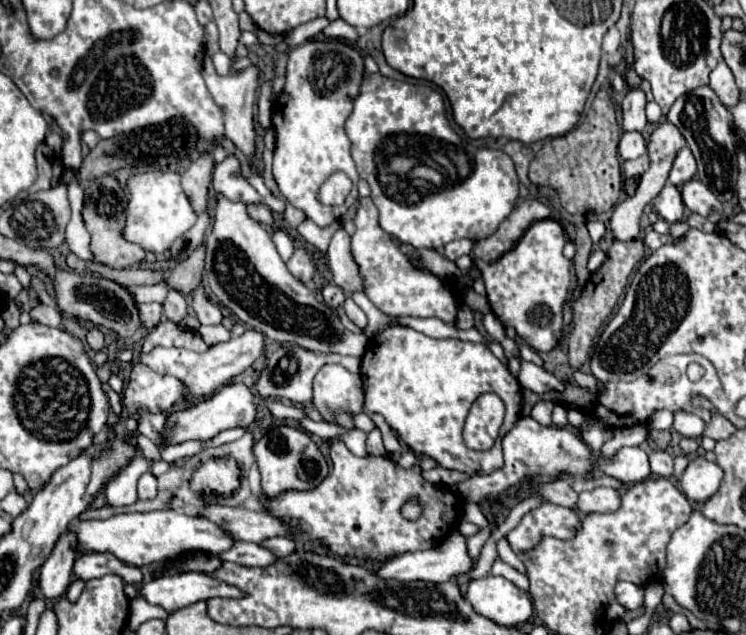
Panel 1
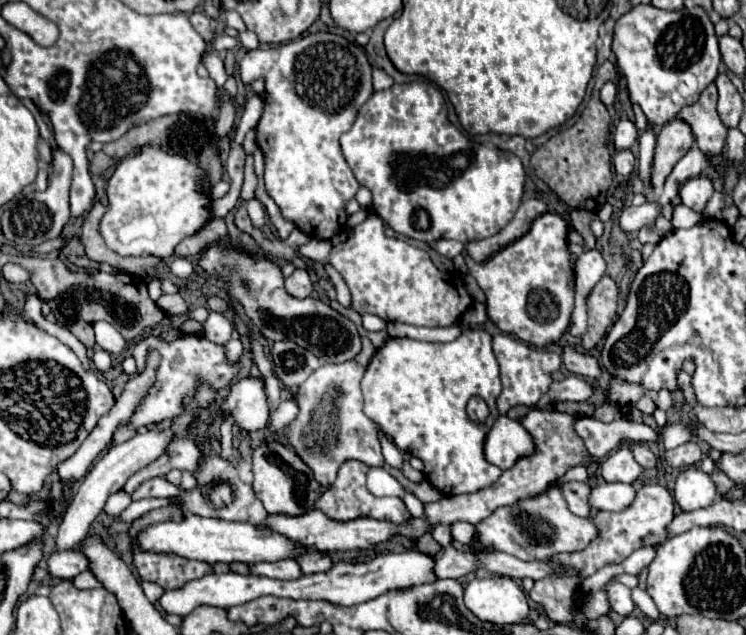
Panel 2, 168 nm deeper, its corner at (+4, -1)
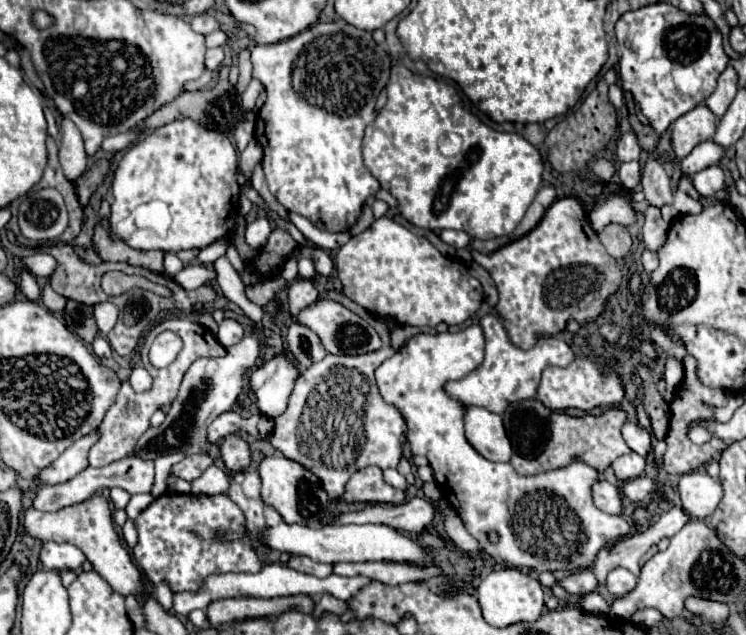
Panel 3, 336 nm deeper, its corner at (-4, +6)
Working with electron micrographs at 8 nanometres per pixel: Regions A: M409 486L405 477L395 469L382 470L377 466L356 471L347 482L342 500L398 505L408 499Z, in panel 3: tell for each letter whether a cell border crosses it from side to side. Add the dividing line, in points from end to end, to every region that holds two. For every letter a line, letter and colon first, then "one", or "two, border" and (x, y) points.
A: two, border (384, 470), (383, 477), (389, 484), (406, 491)

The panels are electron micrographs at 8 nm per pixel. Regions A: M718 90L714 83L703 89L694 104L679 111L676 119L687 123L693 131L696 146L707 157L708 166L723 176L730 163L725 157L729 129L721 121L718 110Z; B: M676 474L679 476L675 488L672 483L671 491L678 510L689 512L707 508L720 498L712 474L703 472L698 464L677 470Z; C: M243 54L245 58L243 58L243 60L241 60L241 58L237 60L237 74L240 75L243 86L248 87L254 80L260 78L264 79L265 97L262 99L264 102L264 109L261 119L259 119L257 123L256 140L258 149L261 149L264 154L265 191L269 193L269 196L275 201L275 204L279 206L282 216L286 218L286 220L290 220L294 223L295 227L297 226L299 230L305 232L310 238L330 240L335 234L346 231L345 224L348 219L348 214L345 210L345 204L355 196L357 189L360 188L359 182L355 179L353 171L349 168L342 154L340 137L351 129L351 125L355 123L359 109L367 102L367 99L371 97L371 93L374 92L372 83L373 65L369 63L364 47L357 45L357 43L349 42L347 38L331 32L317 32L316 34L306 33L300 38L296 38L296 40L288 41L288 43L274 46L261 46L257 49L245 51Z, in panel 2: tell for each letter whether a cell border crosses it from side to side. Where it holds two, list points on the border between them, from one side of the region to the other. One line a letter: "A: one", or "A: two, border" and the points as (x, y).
A: one
B: one
C: one

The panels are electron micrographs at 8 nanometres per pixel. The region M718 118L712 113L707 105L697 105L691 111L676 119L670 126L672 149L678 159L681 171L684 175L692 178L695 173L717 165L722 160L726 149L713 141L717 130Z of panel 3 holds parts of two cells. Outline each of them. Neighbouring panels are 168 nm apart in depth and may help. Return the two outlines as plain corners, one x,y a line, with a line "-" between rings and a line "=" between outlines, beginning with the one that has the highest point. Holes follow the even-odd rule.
697,105
670,126
672,149
678,160
691,153
696,145
713,140
718,118
707,105
=
713,140
703,141
696,145
686,157
678,160
678,165
684,175
692,178
695,173
699,173
711,165
719,164
725,152
726,149
715,144

